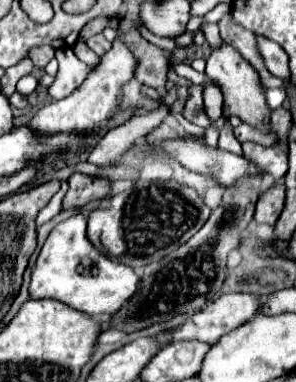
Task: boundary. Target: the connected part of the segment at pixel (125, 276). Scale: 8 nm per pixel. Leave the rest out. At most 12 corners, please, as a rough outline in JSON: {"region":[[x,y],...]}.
{"region":[[87,213],[59,223],[31,275],[31,299],[91,317],[137,291],[129,265],[87,237]]}

